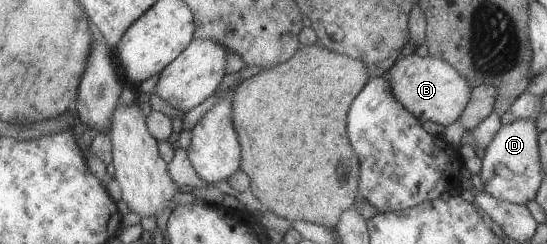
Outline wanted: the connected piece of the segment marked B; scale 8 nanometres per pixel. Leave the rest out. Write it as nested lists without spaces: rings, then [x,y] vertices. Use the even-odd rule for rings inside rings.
[[[415,52],[398,57],[382,77],[388,82],[396,101],[418,121],[423,122],[428,119],[445,127],[459,118],[471,92],[467,81],[453,66],[438,56],[421,57]]]

